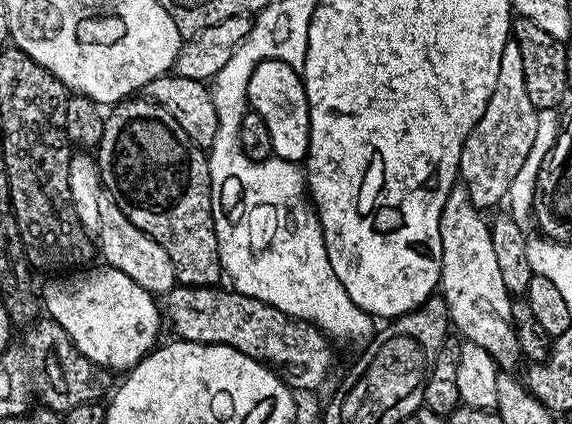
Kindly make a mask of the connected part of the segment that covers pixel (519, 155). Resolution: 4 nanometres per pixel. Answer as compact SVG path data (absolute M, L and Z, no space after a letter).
M511 40L504 48L504 56L500 56L500 76L496 76L492 100L488 100L484 116L480 116L460 152L460 182L474 206L494 206L509 195L516 172L520 172L524 160L528 160L528 152L532 152L537 127L538 111L534 109L532 100L528 100L528 92L524 89L524 64L520 60L520 48Z

